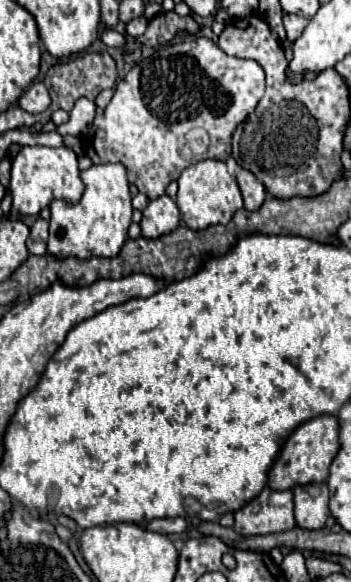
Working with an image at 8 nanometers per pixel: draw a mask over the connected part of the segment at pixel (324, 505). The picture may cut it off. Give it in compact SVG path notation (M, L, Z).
M308 484L294 488L294 512L300 528L318 530L330 518L328 510L328 486Z

